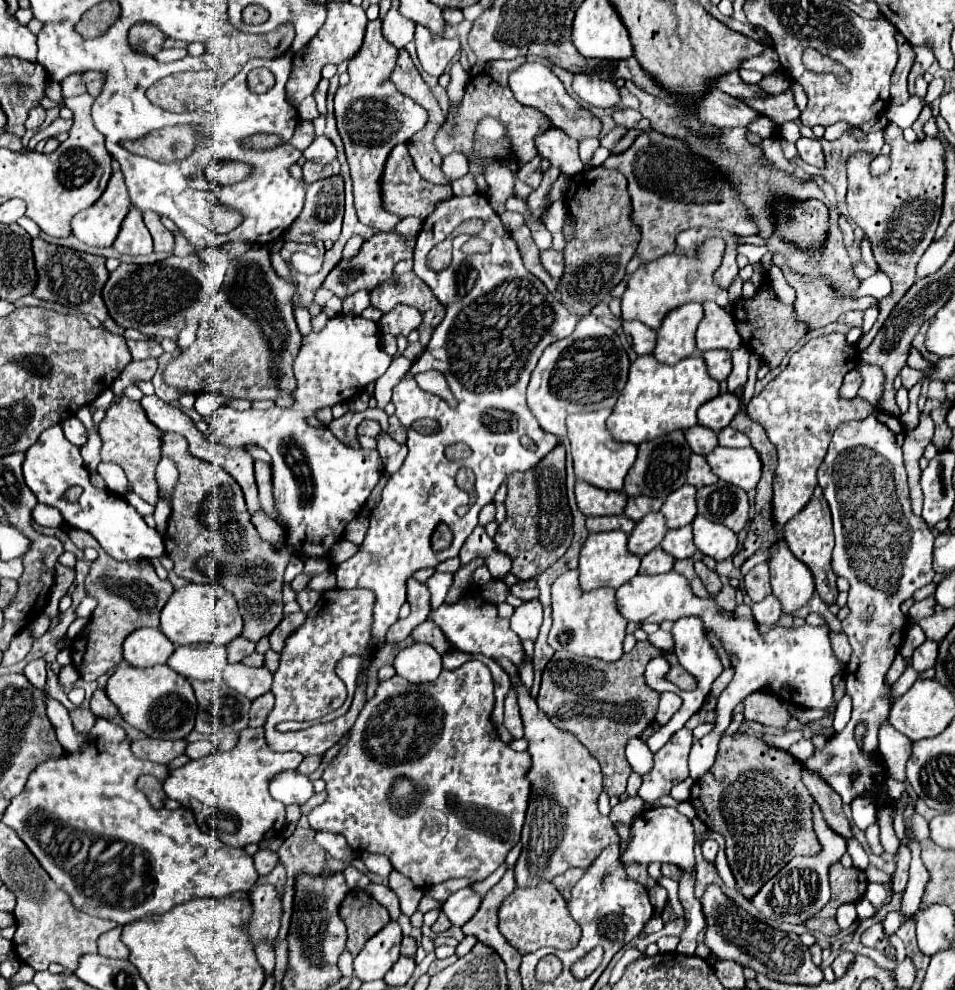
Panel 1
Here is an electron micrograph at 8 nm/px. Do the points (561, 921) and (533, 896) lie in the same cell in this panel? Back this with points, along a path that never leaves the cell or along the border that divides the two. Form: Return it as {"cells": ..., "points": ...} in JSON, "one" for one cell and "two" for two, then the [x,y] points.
{"cells":"one","points":[[541,918]]}

